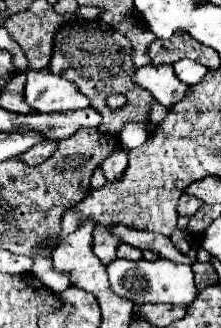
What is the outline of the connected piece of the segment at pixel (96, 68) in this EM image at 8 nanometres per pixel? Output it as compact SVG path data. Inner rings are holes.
M71 20L67 24L59 26L59 32L55 32L55 44L53 44L53 56L49 64L49 72L55 72L55 76L65 76L65 80L71 80L91 102L91 106L97 108L103 116L103 124L99 124L99 132L119 134L119 128L127 124L127 120L137 122L149 122L151 104L155 98L151 92L139 88L131 76L135 74L133 56L131 56L131 42L121 34L115 32L109 24L91 20ZM111 92L119 92L127 98L127 104L119 110L111 110L107 106L107 96Z

